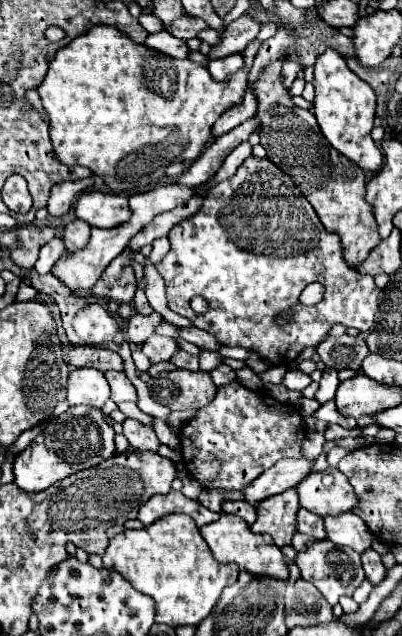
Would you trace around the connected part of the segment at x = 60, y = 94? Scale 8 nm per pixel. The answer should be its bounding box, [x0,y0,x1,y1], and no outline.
[38,25,260,193]

